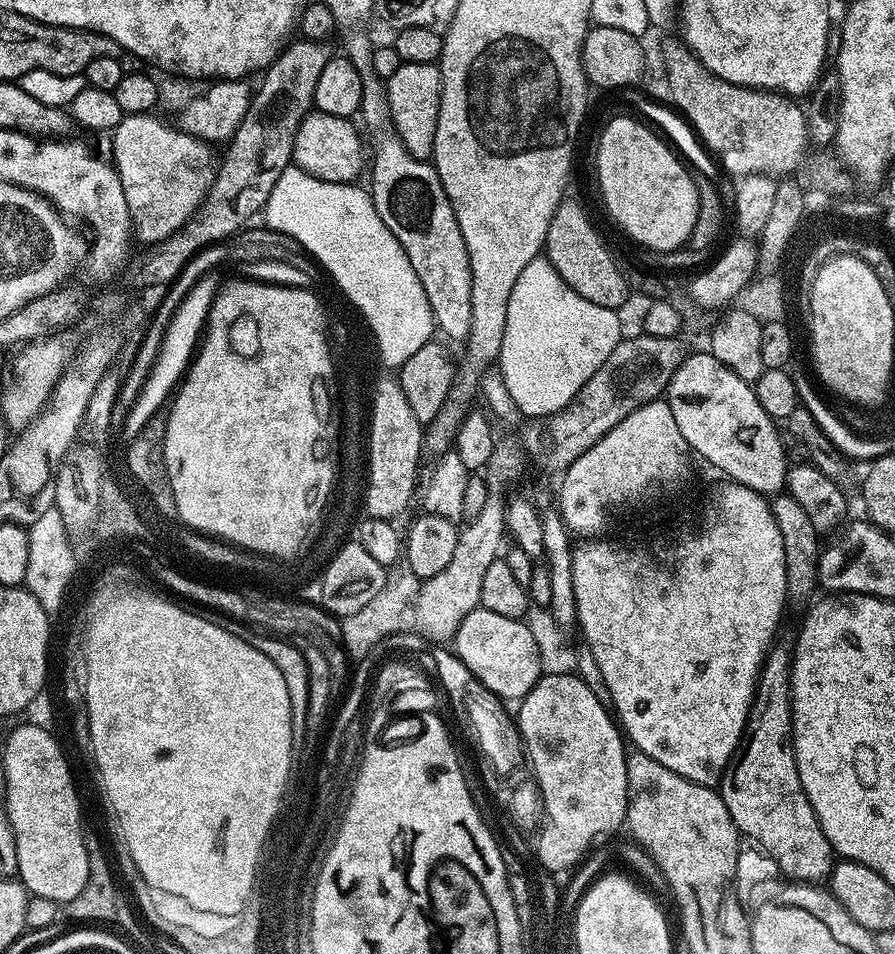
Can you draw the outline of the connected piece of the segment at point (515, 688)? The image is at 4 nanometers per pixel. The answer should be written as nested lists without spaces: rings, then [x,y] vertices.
[[[478,607],[462,618],[462,626],[458,626],[454,637],[454,651],[476,678],[504,702],[523,700],[542,675],[538,646],[527,623],[502,618],[494,610]]]

